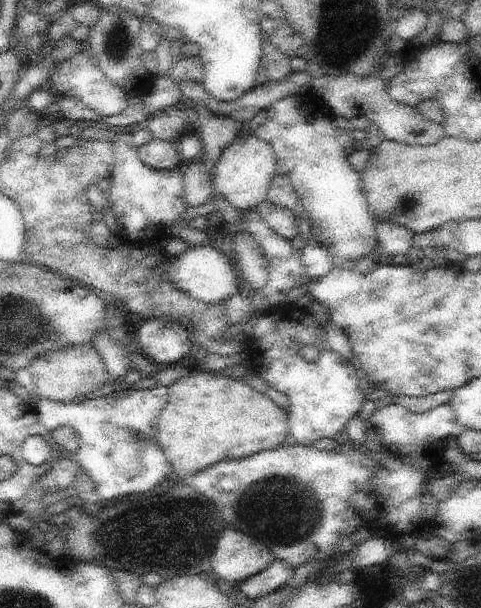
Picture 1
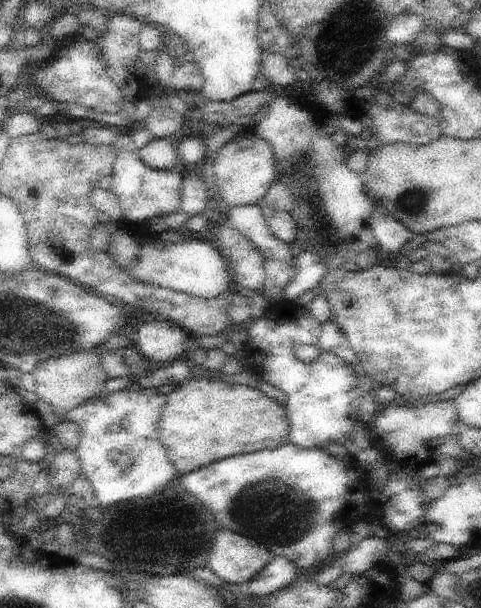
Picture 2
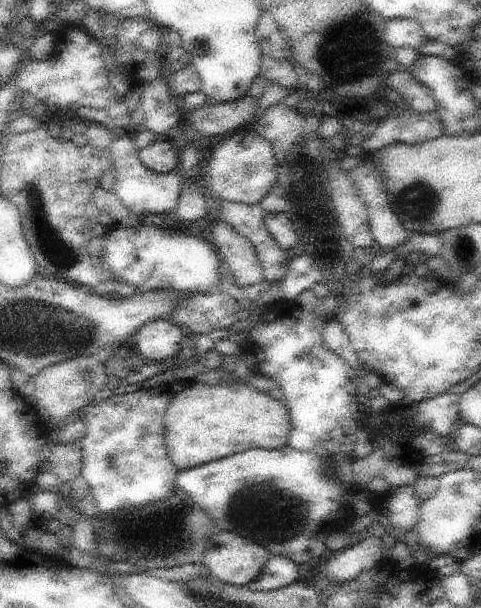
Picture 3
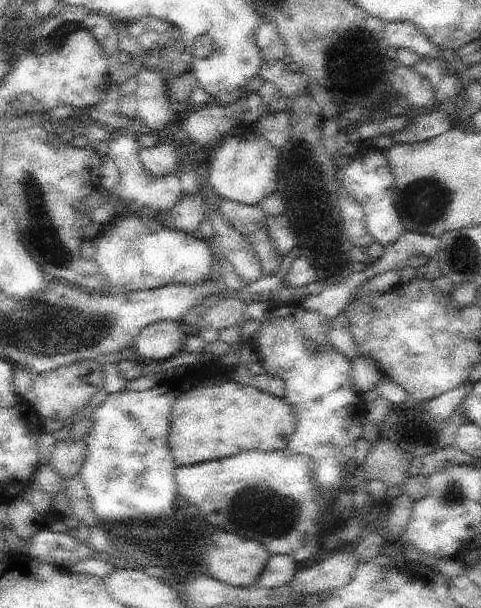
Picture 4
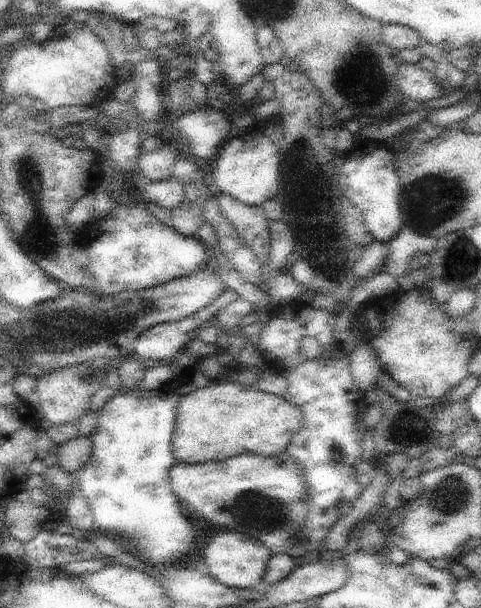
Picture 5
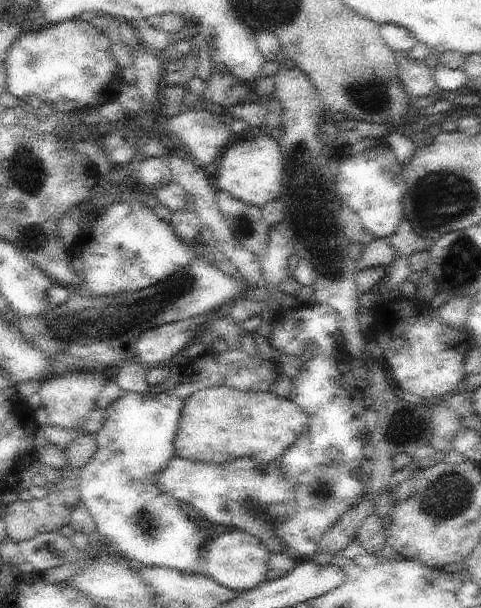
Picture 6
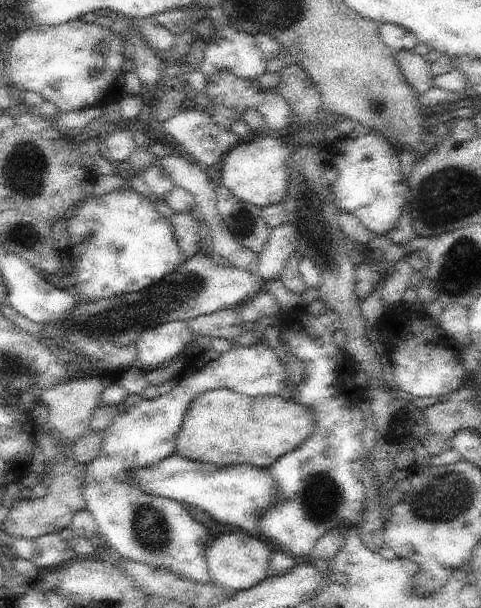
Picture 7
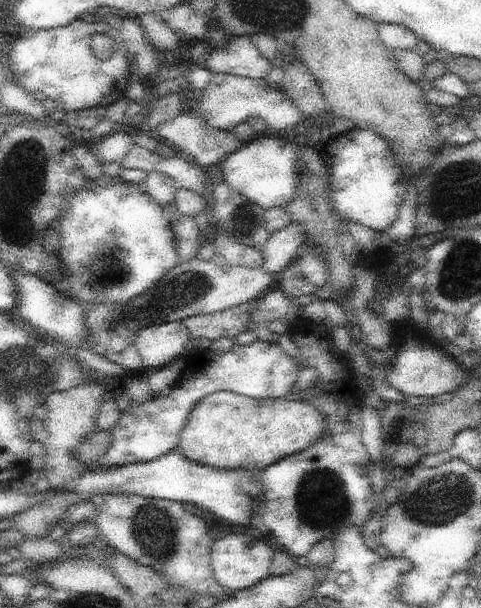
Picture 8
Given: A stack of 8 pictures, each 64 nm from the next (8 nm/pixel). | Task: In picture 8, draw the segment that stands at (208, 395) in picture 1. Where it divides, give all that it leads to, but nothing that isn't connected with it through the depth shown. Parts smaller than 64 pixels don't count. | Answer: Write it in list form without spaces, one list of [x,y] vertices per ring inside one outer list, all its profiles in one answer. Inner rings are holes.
[[[220,391],[196,404],[177,448],[188,460],[218,470],[260,470],[304,452],[324,432],[326,418],[312,402],[295,396],[256,400],[233,391]]]

